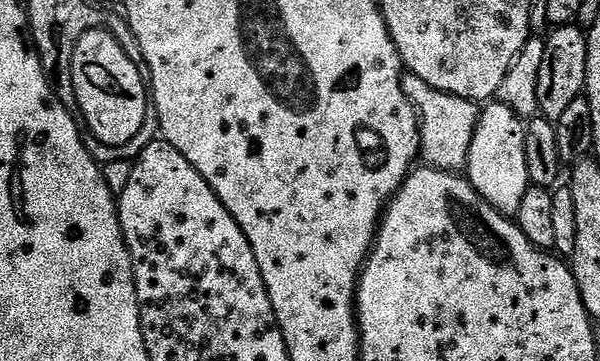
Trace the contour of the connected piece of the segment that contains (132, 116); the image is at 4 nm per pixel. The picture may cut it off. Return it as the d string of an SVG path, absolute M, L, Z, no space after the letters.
M84 30L78 35L72 54L72 86L74 101L81 106L87 122L86 129L89 128L90 135L100 143L123 146L142 130L151 110L144 73L108 30Z

